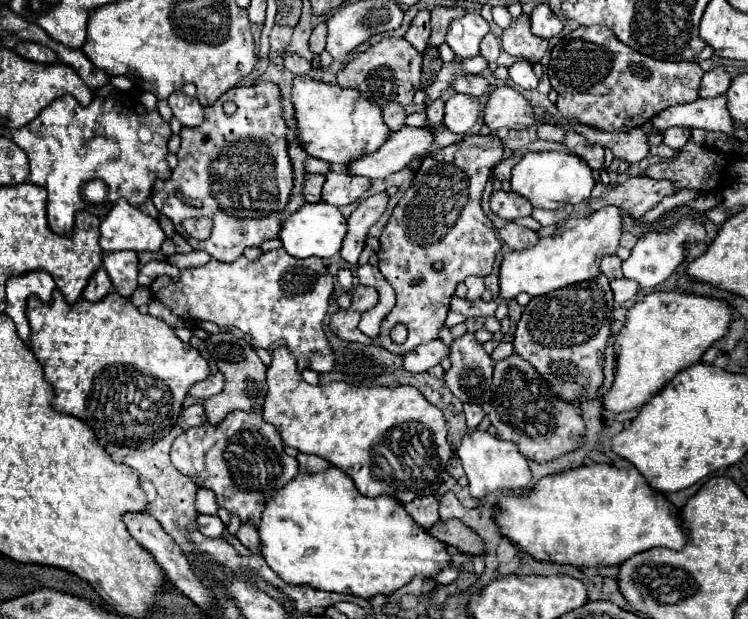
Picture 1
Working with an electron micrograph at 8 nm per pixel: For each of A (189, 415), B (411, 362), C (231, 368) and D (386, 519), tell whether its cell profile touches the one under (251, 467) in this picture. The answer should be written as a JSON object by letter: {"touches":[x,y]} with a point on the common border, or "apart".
{"A":{"touches":[198,425]},"B":"apart","C":{"touches":[231,411]},"D":{"touches":[273,495]}}

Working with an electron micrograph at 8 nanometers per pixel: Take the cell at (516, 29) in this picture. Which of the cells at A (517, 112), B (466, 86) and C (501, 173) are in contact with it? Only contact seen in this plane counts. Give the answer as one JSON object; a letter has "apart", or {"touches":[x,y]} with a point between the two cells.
{"A":"apart","B":"apart","C":"apart"}

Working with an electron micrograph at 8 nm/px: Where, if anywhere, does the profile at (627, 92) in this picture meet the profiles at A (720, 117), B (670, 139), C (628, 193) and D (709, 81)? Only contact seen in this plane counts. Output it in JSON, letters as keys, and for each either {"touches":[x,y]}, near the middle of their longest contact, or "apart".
{"A":{"touches":[672,106]},"B":"apart","C":"apart","D":{"touches":[699,84]}}

